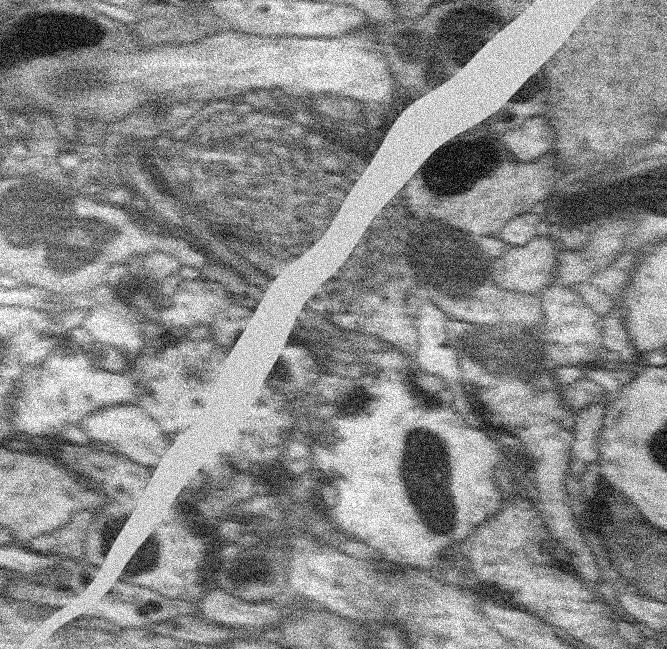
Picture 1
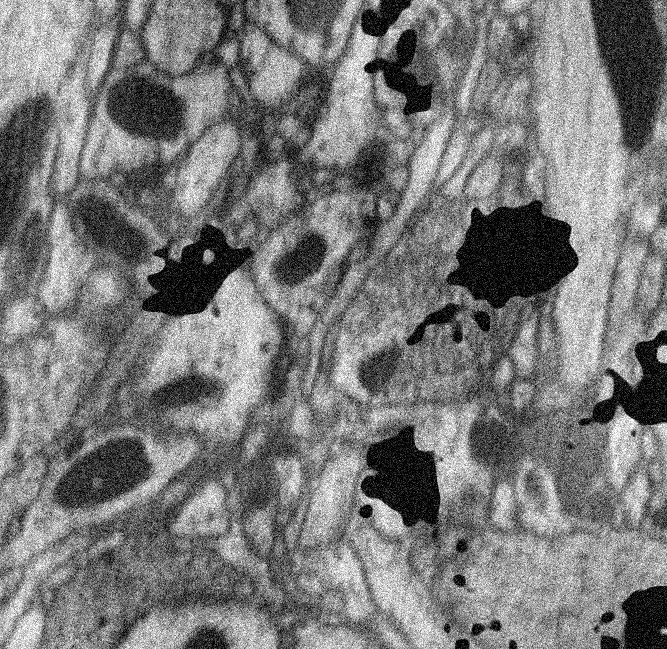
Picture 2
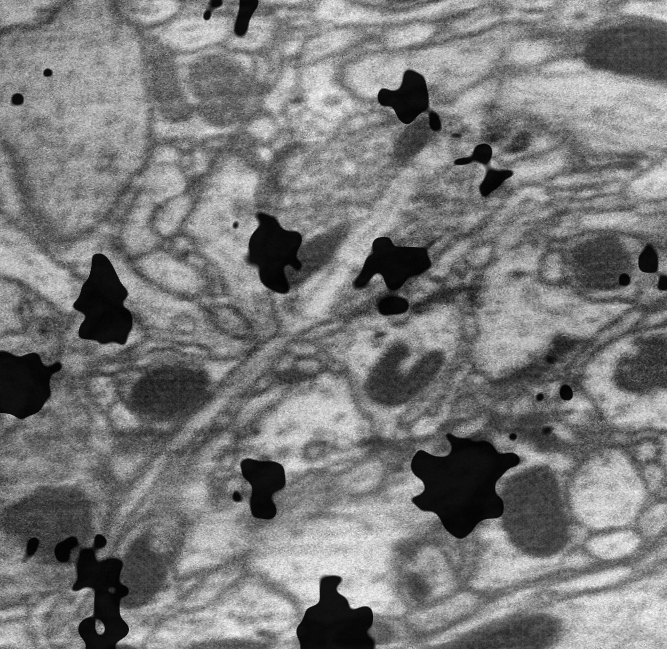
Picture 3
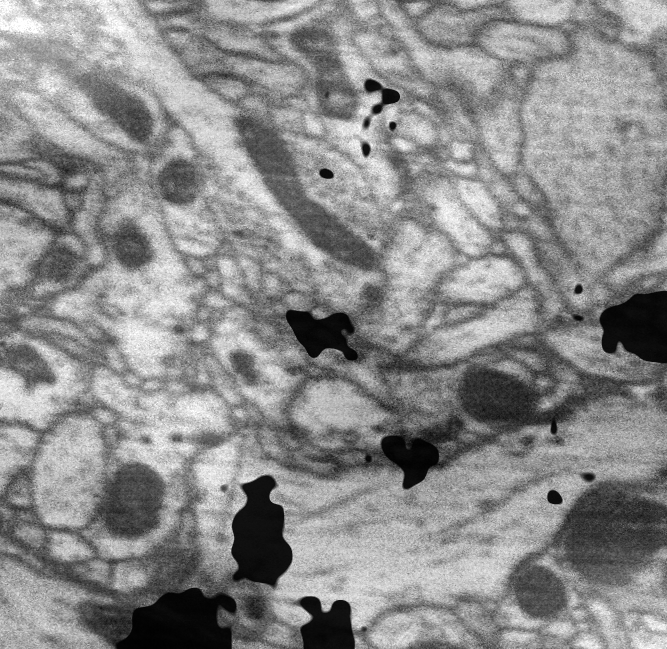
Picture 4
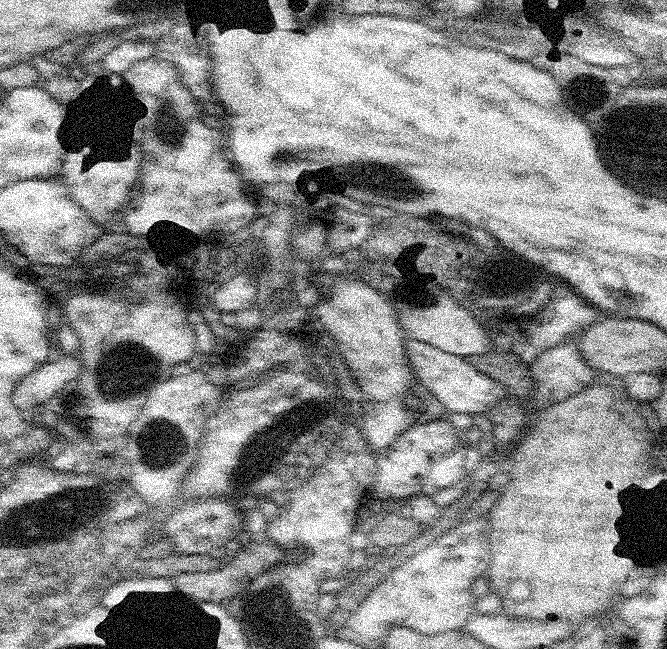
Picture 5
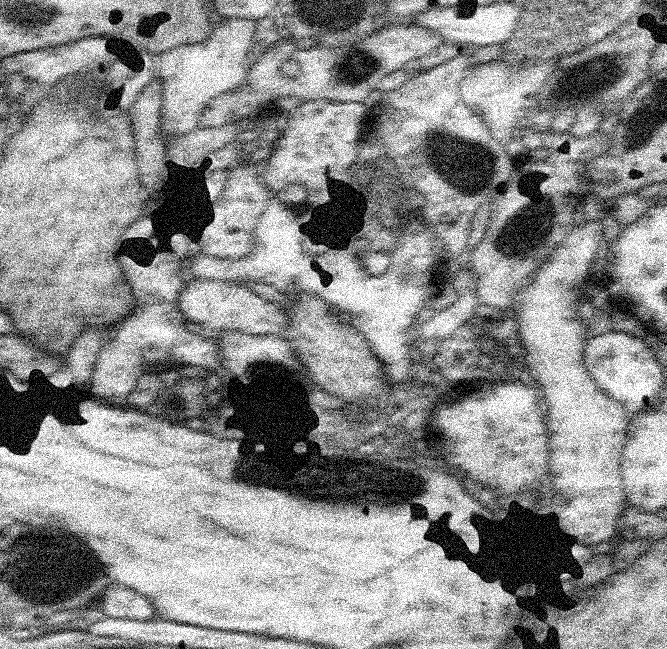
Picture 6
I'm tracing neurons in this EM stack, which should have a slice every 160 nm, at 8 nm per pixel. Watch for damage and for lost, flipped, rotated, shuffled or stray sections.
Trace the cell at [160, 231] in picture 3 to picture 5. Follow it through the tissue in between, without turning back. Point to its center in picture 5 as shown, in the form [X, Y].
[446, 473]

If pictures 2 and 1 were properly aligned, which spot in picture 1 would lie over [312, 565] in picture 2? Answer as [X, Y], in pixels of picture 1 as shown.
[584, 335]

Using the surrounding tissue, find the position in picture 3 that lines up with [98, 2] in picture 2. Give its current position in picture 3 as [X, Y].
[637, 583]

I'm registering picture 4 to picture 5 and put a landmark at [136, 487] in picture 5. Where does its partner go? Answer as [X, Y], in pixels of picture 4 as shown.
[169, 130]

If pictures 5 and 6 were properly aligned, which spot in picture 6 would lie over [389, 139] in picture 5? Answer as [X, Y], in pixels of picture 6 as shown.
[309, 517]

